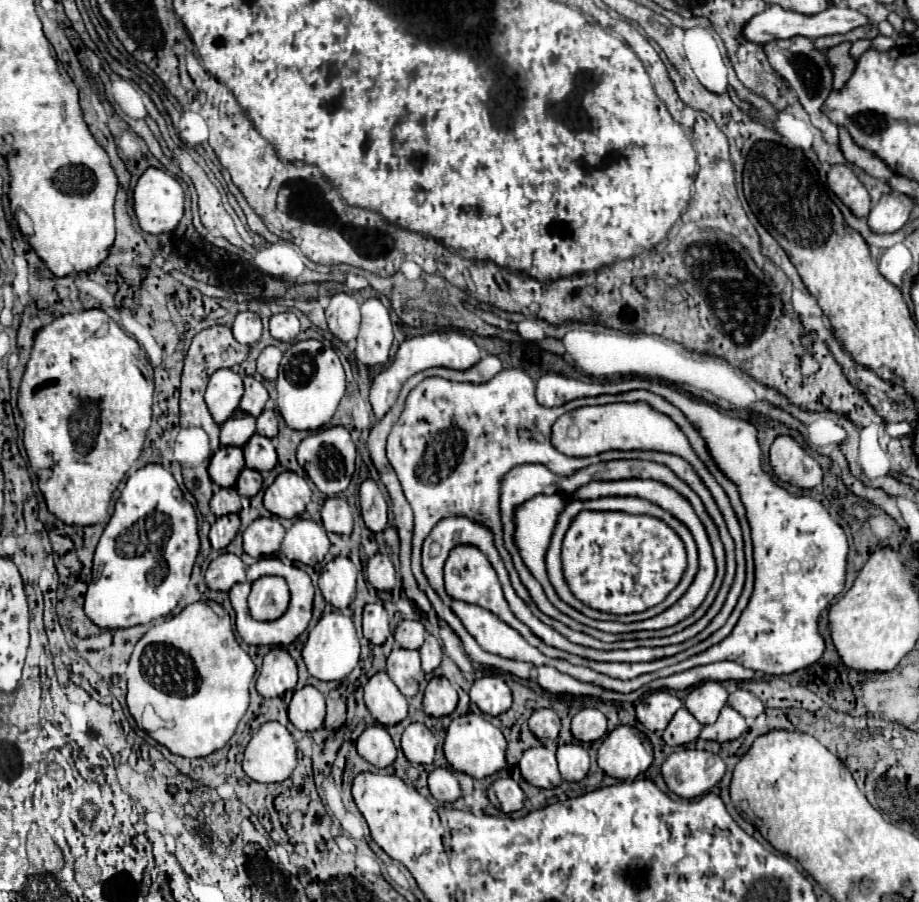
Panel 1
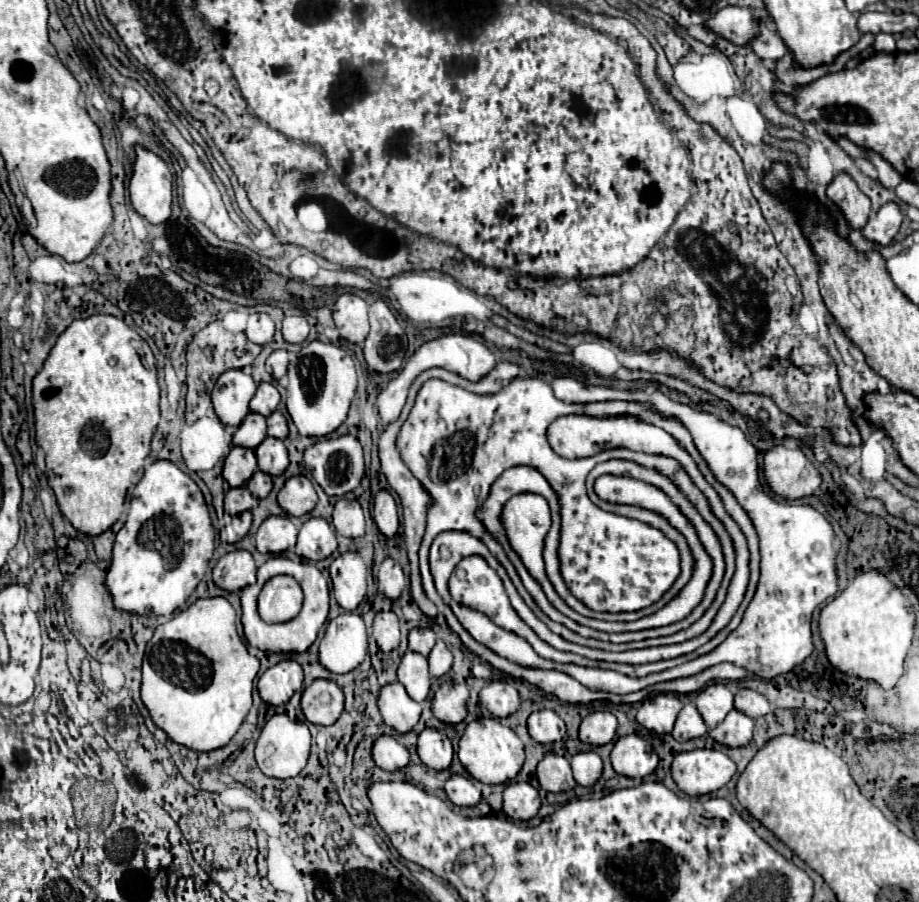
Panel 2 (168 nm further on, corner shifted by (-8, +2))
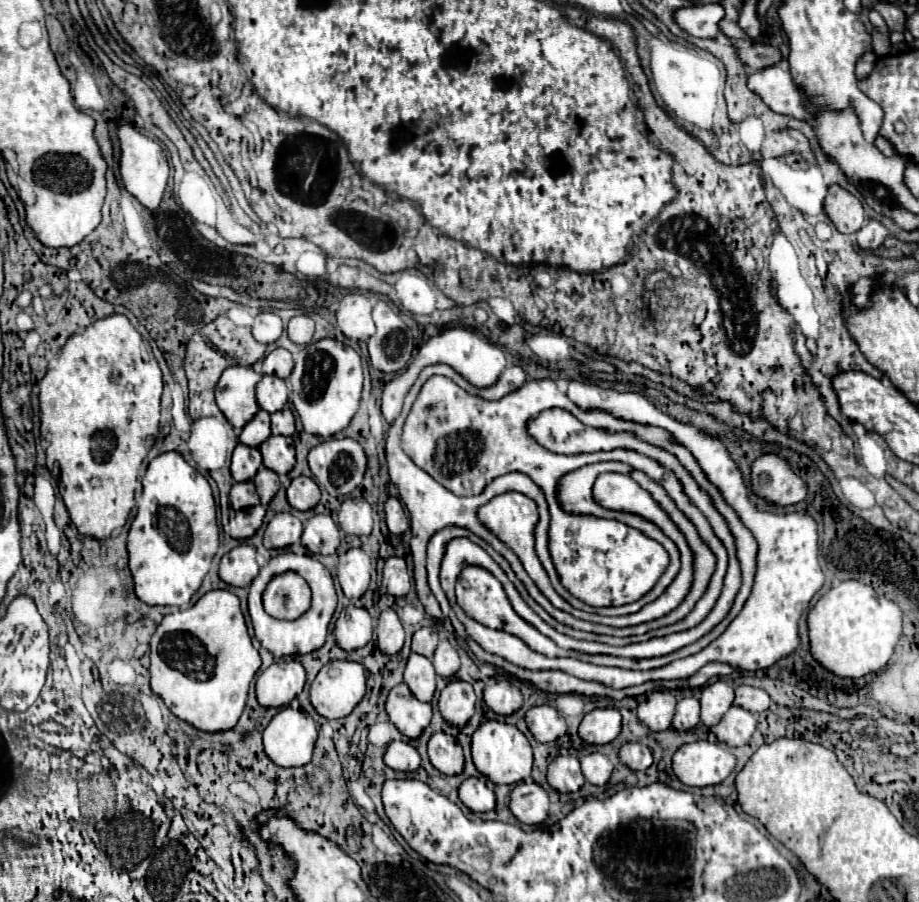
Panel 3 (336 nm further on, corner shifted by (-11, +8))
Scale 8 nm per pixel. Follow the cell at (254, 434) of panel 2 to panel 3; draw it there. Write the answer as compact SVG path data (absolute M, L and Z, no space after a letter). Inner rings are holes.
M259 409L257 415L243 427L239 439L241 439L243 445L259 447L269 435L271 435L271 429L269 429L269 413L265 413L263 409Z

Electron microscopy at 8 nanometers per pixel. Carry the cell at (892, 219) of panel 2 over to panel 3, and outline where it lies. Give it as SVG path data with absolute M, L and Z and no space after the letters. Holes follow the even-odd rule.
M869 219L869 221L855 233L857 245L863 247L863 249L877 249L887 237L889 237L887 227L885 227L881 221L875 221L875 219Z

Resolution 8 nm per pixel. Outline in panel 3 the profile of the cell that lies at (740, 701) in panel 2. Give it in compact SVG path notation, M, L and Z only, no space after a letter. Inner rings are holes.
M739 685L735 689L735 705L751 711L751 713L761 713L769 709L771 697L759 689L759 687L749 687L749 685Z

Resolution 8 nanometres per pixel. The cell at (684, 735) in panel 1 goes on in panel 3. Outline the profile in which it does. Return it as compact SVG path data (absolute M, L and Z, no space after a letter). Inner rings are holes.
M685 697L677 703L677 713L673 717L673 727L677 731L689 731L695 729L701 723L701 711L699 701L695 697Z

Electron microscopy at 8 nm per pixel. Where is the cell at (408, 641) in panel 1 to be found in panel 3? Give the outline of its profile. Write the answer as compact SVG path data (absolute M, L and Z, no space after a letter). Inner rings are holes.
M421 627L419 631L415 631L413 643L411 643L413 653L433 657L435 647L437 647L437 631L433 627Z

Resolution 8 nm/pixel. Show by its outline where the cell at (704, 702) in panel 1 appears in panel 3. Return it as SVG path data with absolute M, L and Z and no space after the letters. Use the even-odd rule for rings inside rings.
M715 681L705 685L701 691L701 721L707 727L713 727L721 721L725 711L733 705L733 687L725 681Z

